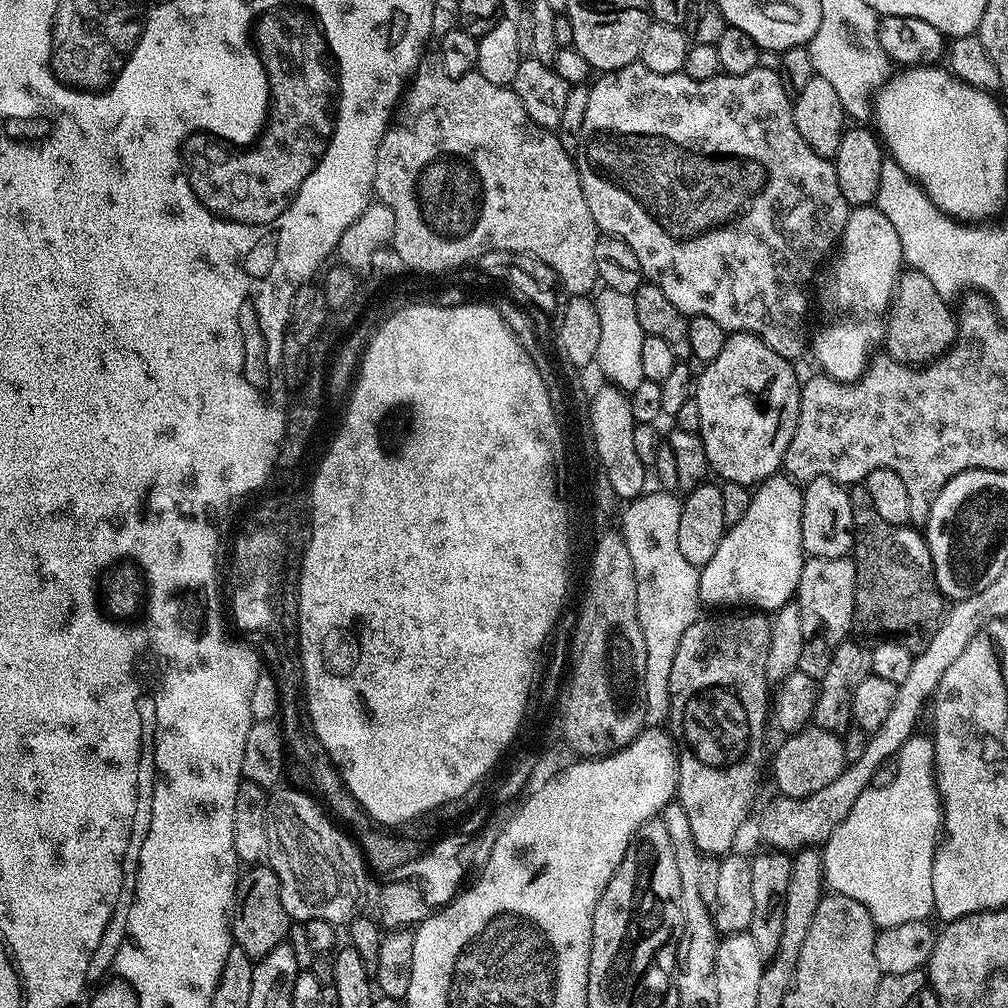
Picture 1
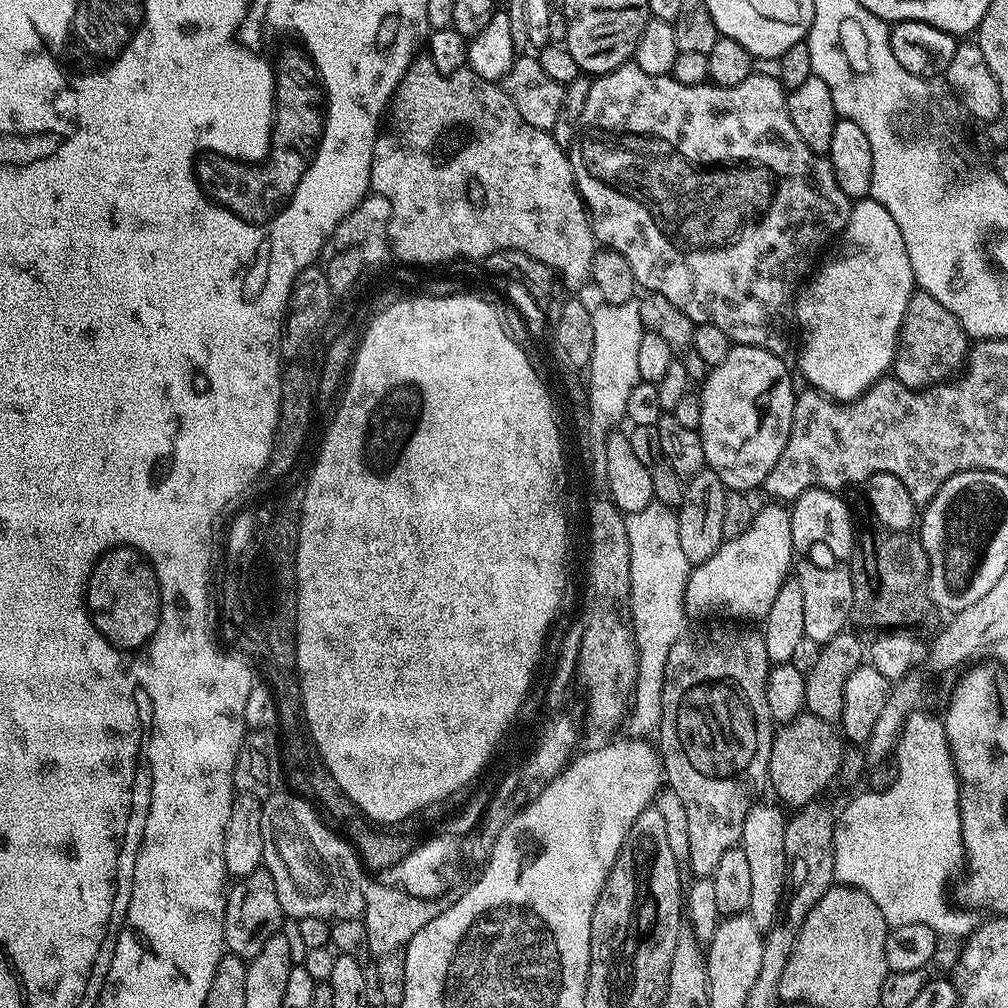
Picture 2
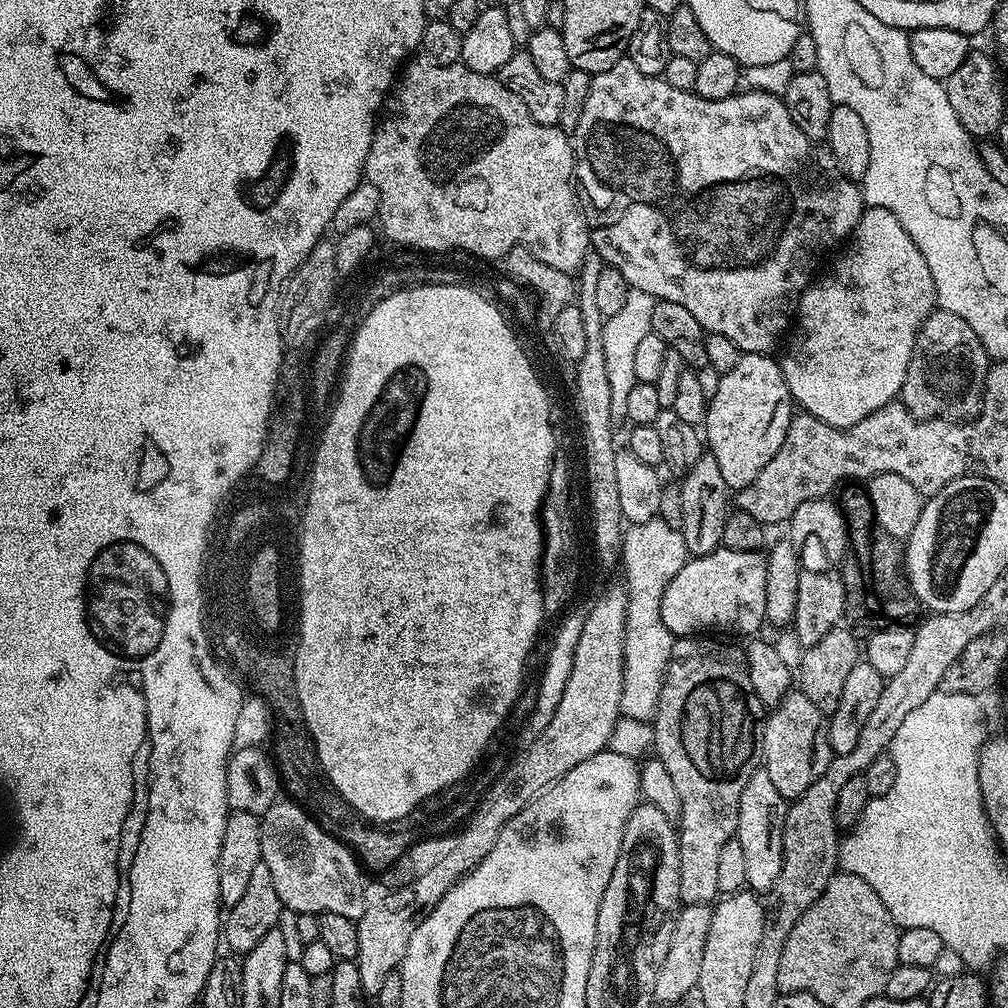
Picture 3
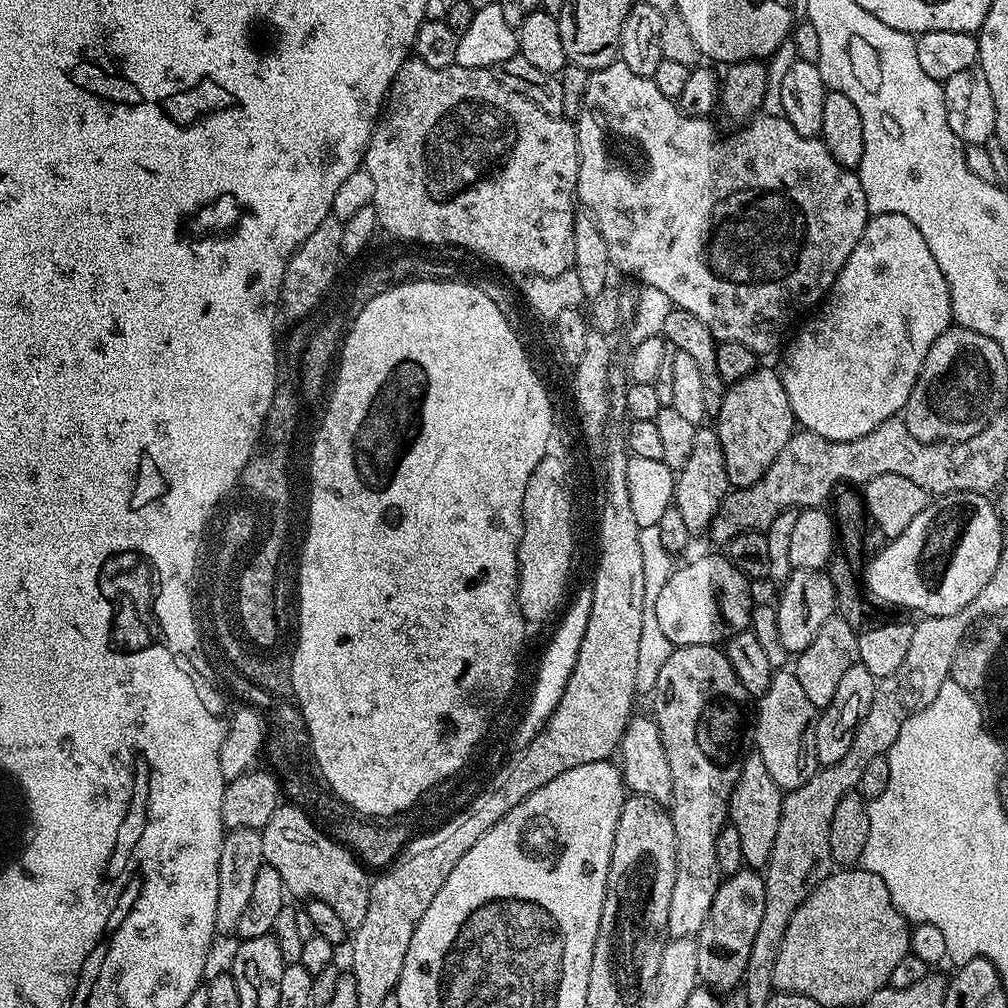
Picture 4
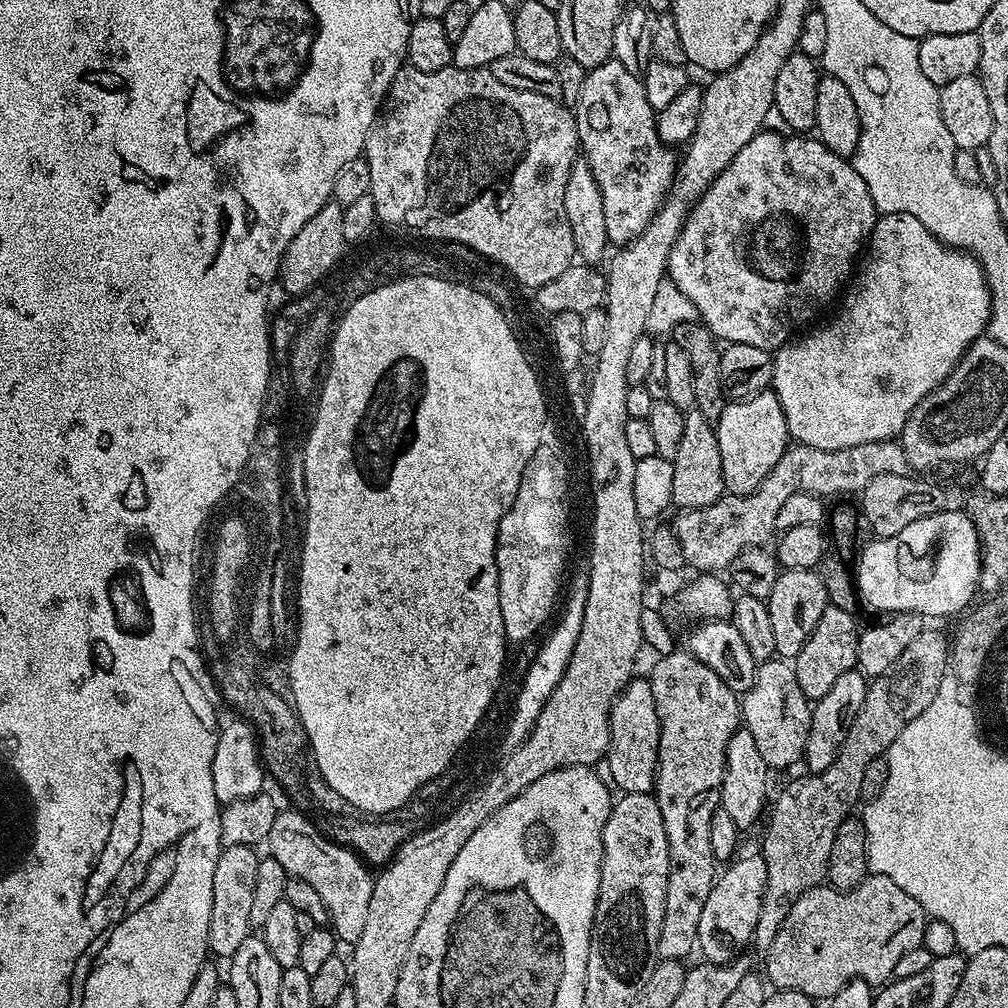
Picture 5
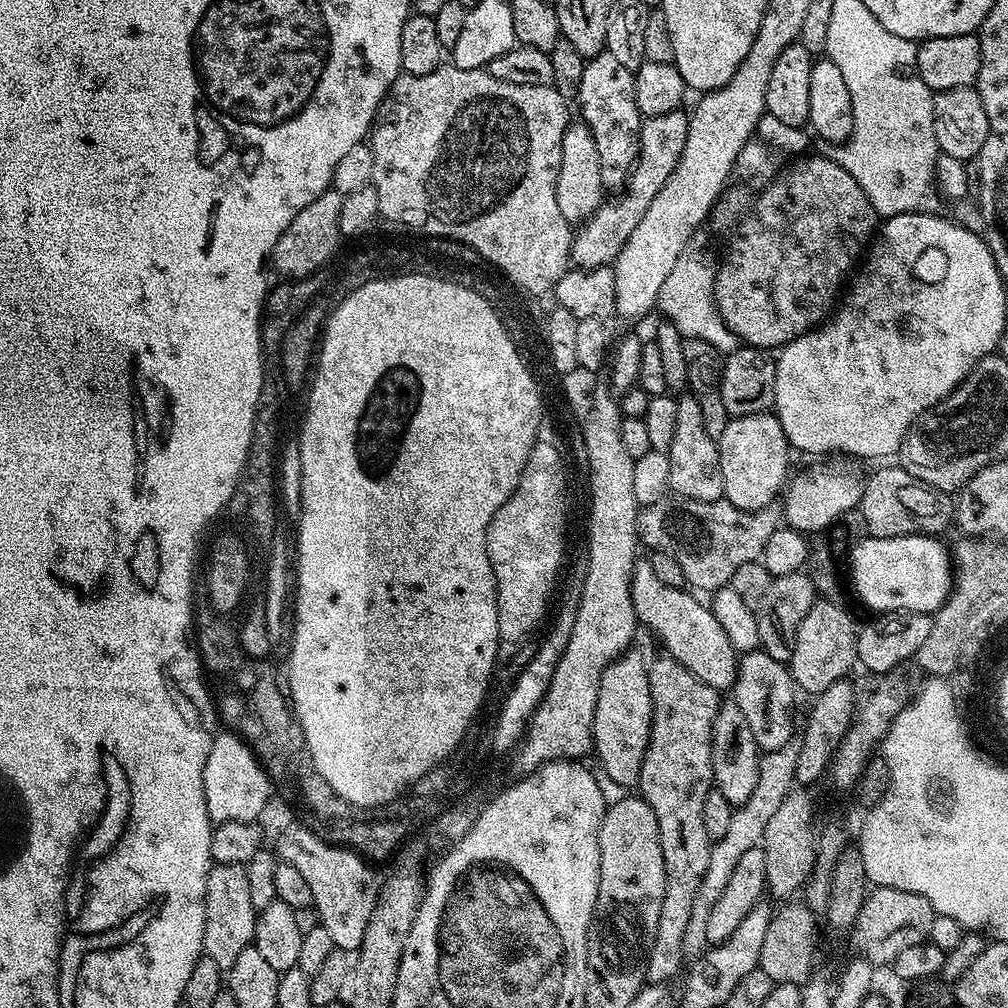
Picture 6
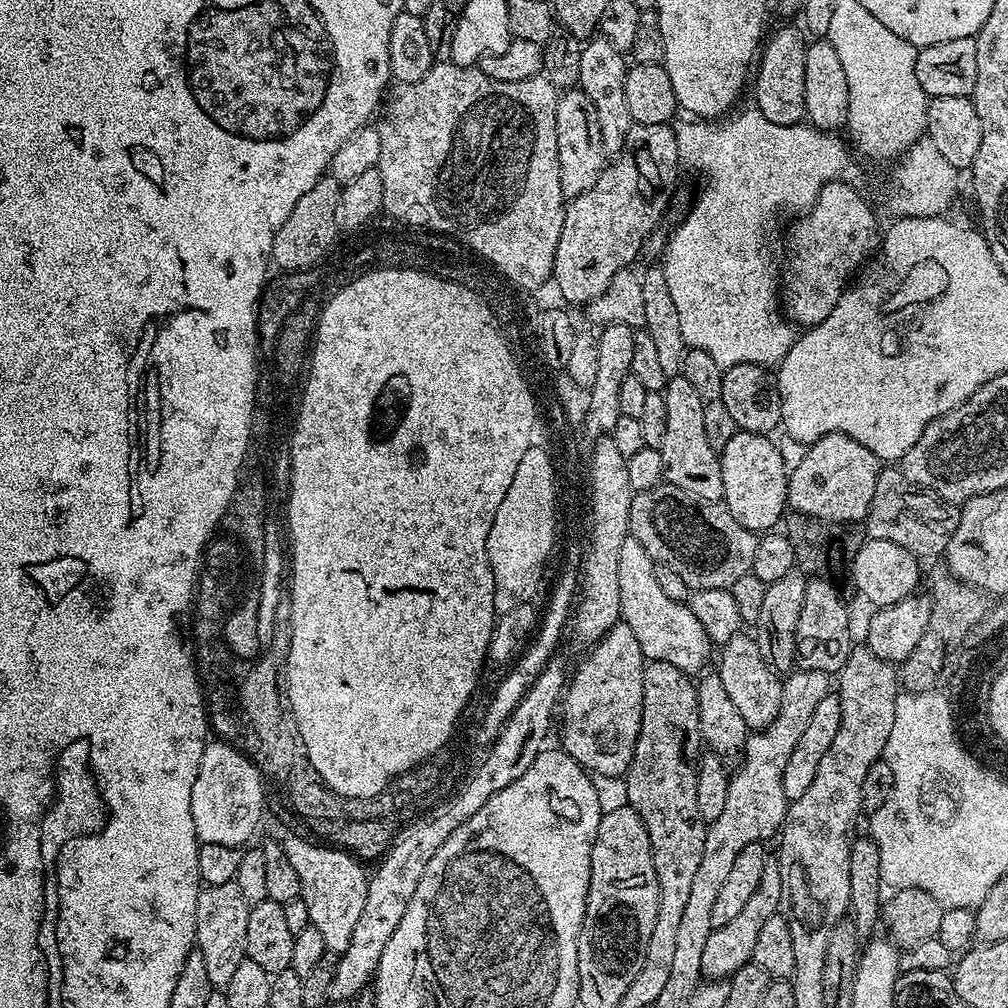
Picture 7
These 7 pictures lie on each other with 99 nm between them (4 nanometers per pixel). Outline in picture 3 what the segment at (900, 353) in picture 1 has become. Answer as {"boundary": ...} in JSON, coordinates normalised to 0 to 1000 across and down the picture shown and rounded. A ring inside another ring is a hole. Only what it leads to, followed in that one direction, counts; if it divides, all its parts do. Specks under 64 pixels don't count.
{"boundary":[[[930,305],[909,332],[892,400],[897,401],[911,417],[966,417],[972,412],[972,403],[976,400],[976,380],[981,364],[982,354],[970,331],[966,331],[950,312],[942,312],[938,306]]]}

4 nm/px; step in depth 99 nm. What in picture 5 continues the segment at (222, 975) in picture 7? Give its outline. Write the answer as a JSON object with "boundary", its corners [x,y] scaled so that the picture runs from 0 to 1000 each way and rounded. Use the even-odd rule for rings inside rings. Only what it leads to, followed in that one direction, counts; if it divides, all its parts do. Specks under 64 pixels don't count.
{"boundary":[[[251,839],[219,840],[216,859],[212,859],[212,899],[208,899],[206,938],[209,947],[228,950],[251,924],[248,902],[252,892],[252,871],[259,850]]]}

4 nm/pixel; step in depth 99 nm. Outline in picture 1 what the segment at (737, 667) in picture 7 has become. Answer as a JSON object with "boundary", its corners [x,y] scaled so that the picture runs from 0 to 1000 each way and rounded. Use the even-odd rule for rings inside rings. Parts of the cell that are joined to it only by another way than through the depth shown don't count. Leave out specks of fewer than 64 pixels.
{"boundary":[[[809,720],[797,722],[777,731],[770,751],[764,754],[764,770],[770,773],[771,787],[789,794],[800,792],[804,788],[812,788],[831,772],[838,764],[837,736],[832,730]]]}

